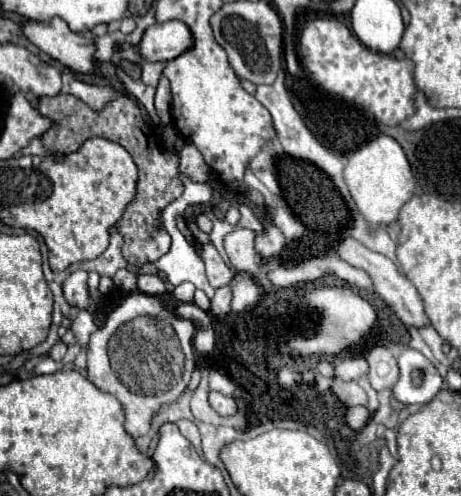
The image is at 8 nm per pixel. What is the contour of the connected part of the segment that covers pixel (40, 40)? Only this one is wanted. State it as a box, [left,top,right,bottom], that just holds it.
[21,17,95,73]

